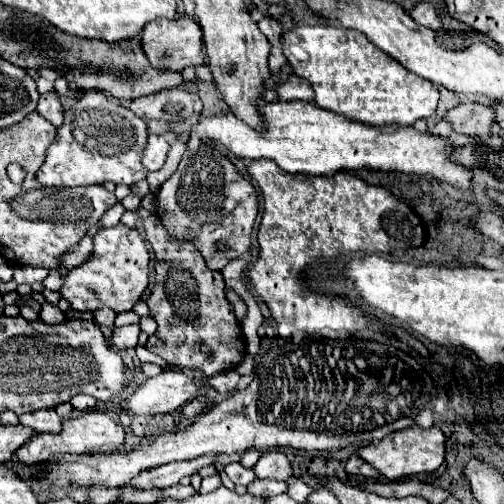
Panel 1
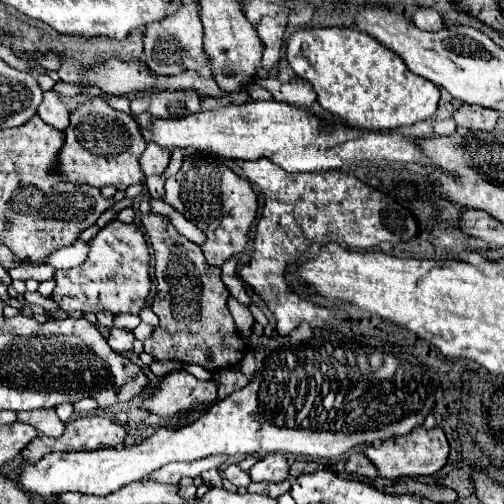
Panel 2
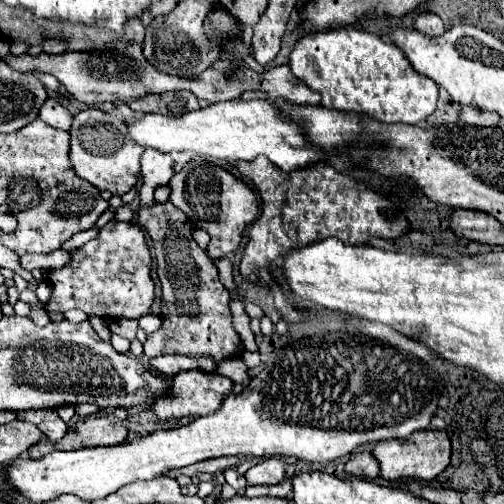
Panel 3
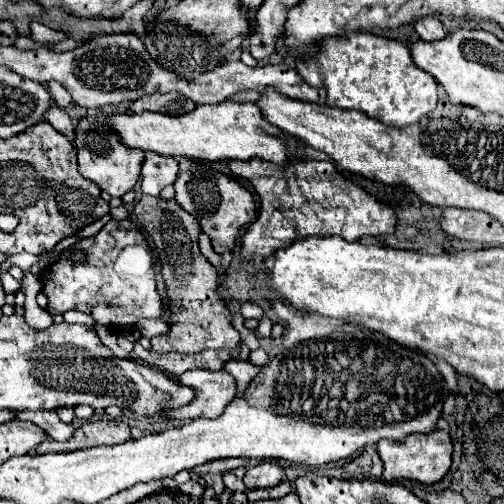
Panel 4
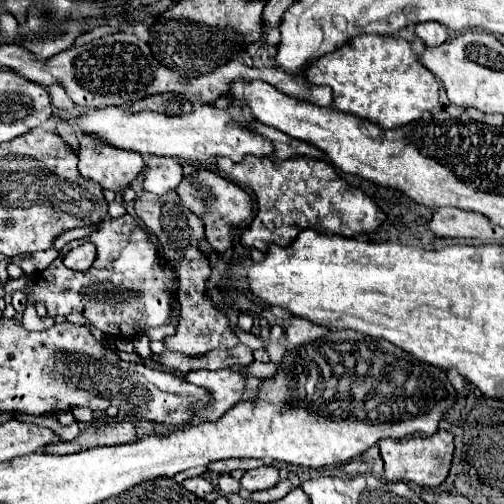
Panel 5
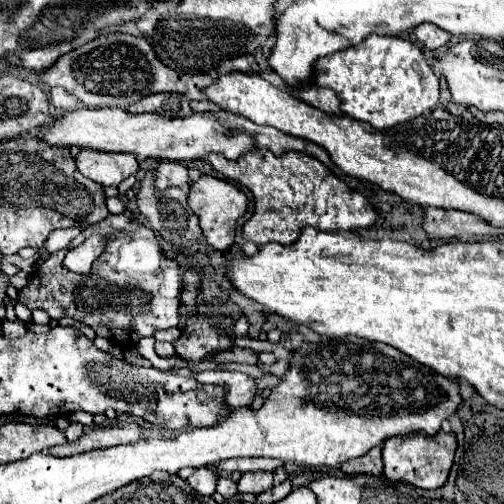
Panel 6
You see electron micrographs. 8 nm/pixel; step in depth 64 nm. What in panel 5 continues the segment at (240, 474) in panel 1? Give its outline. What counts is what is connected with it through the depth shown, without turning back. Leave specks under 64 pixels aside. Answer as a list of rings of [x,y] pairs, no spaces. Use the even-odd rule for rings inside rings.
[[[222,474],[220,480],[218,480],[218,488],[222,490],[224,496],[228,494],[236,494],[240,490],[240,482],[236,478],[232,478],[230,474]]]

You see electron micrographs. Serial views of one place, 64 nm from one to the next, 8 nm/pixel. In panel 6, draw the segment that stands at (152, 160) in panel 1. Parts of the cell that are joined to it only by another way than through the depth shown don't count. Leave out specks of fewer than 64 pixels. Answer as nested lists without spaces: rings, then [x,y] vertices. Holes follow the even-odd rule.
[[[162,162],[156,168],[156,188],[164,190],[168,186],[178,186],[184,192],[188,192],[190,188],[190,180],[188,180],[188,168],[180,162]]]

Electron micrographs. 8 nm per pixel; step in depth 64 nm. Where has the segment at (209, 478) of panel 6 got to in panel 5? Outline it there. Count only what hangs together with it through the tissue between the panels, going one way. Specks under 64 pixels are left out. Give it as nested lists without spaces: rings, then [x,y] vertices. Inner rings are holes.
[[[194,476],[194,478],[188,478],[186,480],[186,488],[190,492],[194,492],[196,496],[204,498],[206,494],[210,494],[214,490],[214,484],[210,480],[206,480],[204,476]]]

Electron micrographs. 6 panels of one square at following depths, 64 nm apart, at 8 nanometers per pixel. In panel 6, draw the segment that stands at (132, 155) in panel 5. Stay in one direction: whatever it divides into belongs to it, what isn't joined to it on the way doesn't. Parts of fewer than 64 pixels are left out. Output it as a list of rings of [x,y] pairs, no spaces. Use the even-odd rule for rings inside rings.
[[[86,148],[76,156],[76,166],[86,178],[102,186],[118,186],[138,170],[138,162],[132,154],[108,154]]]

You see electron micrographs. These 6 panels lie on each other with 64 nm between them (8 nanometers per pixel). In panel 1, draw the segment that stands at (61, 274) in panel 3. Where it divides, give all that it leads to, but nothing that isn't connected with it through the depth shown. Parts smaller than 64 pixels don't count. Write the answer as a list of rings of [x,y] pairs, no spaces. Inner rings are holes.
[[[124,224],[100,228],[94,236],[92,258],[62,278],[62,288],[58,290],[60,298],[68,300],[70,308],[78,312],[94,312],[104,306],[112,308],[114,312],[134,310],[134,304],[142,300],[142,294],[150,284],[148,262],[150,254],[138,230]]]

